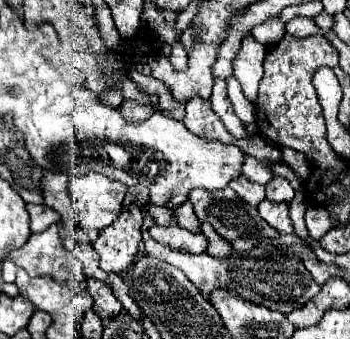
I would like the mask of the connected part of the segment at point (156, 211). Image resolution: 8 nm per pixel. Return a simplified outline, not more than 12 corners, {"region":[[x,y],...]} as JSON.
{"region":[[151,204],[147,207],[157,225],[169,226],[171,209]]}

